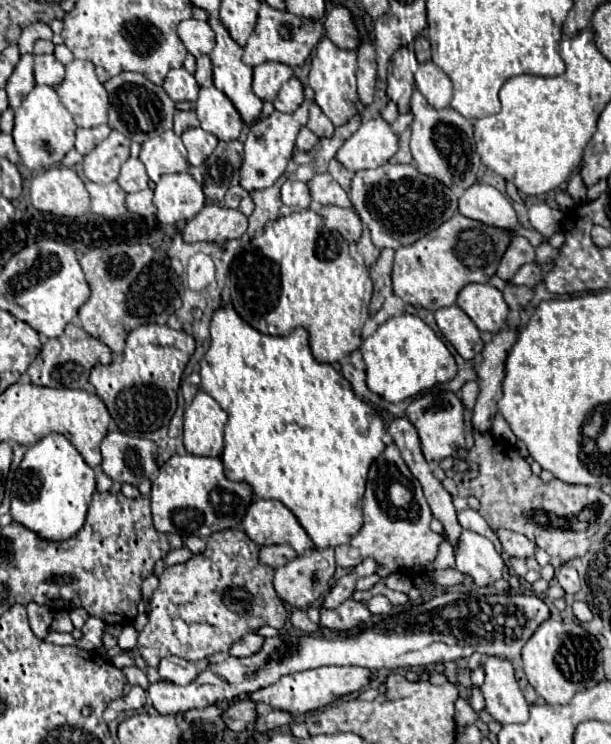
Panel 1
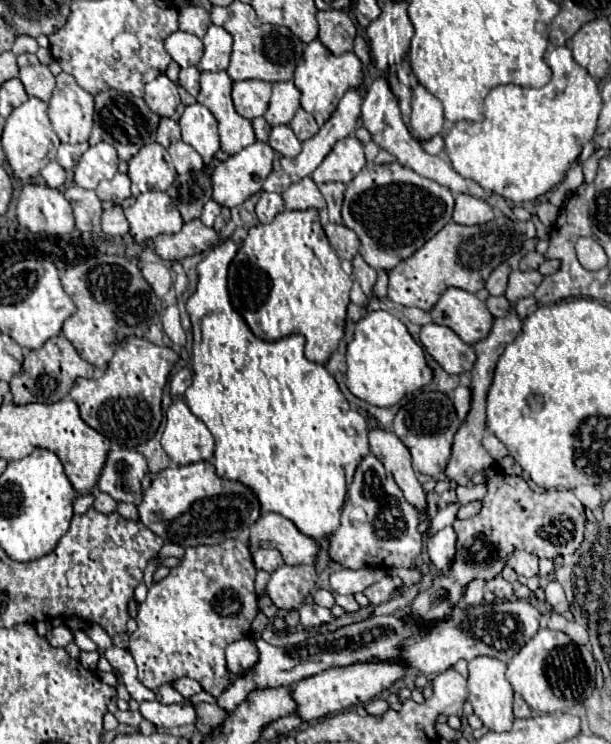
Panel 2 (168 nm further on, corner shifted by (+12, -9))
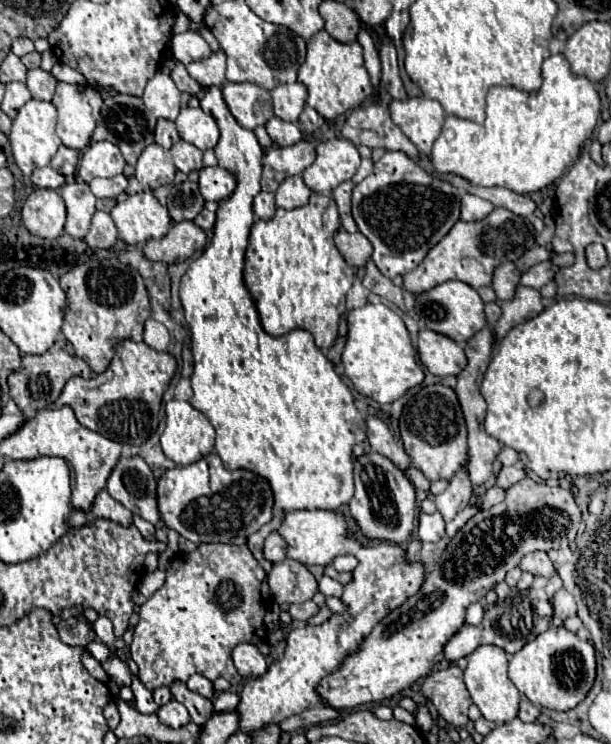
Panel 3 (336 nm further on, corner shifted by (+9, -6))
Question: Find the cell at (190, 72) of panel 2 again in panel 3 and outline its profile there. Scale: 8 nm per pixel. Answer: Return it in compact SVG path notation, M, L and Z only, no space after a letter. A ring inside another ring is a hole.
M175 63L173 71L169 73L169 77L173 79L173 83L177 85L179 91L185 91L185 93L197 93L201 89L201 85L197 81L191 81L187 69L183 63Z

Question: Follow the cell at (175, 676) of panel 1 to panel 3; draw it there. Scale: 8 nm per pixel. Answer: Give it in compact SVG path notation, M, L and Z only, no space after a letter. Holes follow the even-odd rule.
M193 675L193 677L189 677L187 687L189 687L191 691L195 691L195 693L207 697L207 699L213 699L213 697L215 697L213 683L211 683L207 677L203 677L203 675Z

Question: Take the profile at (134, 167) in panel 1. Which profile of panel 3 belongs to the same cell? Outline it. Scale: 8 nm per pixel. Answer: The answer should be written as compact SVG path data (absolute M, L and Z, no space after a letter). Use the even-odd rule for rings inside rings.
M117 175L117 177L109 177L109 179L93 179L89 183L91 193L95 197L117 197L119 193L123 193L127 189L127 179L125 175Z

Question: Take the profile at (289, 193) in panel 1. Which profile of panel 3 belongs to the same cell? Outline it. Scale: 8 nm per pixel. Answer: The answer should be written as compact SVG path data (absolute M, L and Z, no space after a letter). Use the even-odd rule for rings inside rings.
M261 191L253 199L253 213L259 219L271 219L275 215L275 195Z

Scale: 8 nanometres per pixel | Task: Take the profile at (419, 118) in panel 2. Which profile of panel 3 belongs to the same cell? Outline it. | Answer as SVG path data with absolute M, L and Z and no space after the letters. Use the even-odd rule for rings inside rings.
M413 97L407 101L391 101L389 111L393 123L417 147L419 157L429 157L431 145L439 137L445 121L443 107L427 97Z

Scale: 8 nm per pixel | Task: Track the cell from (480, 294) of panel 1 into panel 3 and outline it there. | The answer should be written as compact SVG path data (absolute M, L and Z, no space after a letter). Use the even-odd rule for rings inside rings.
M445 281L445 283L441 283L441 285L437 285L429 291L423 291L419 295L415 295L415 313L417 313L419 321L427 329L453 339L461 347L479 329L483 329L487 325L483 307L485 307L485 303L481 301L479 293L473 287L469 287L467 283L461 283L461 281Z

